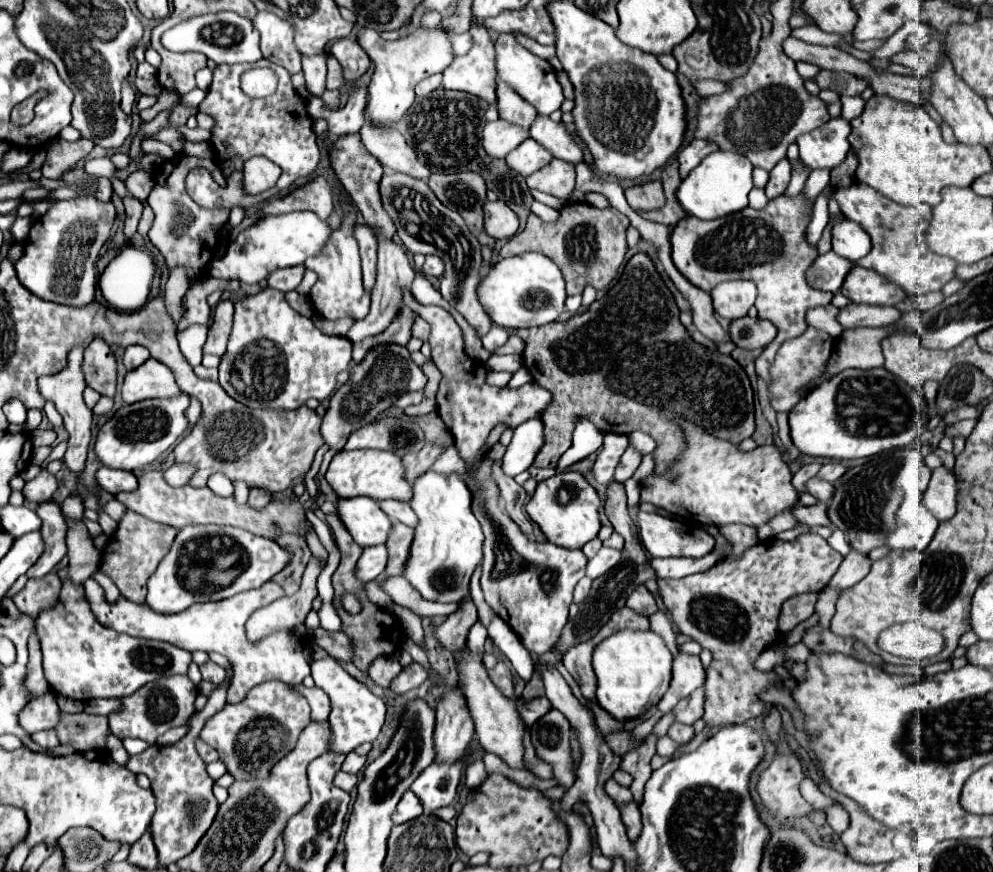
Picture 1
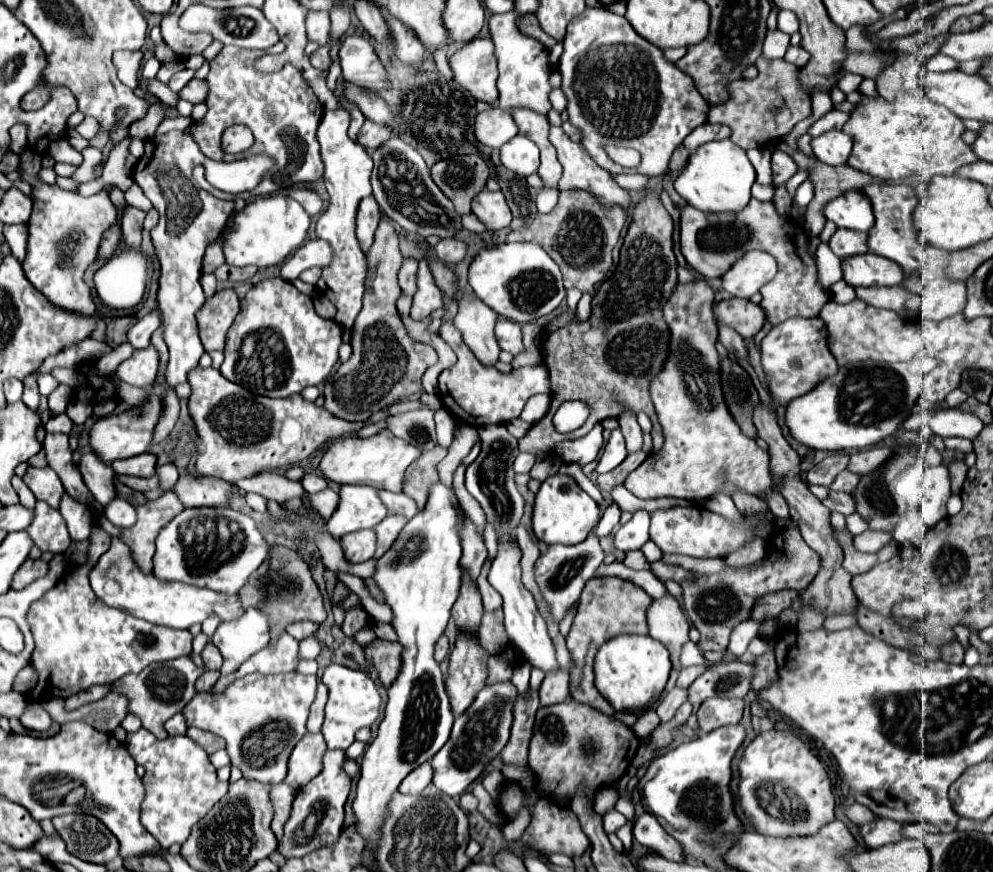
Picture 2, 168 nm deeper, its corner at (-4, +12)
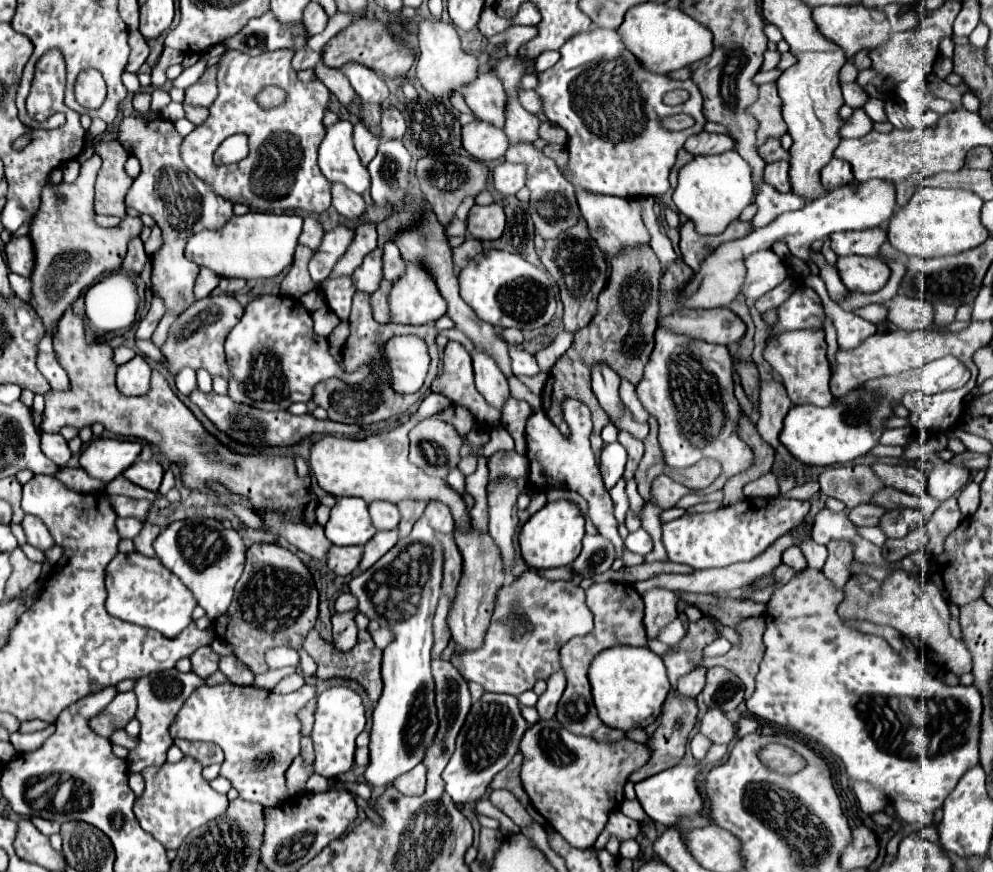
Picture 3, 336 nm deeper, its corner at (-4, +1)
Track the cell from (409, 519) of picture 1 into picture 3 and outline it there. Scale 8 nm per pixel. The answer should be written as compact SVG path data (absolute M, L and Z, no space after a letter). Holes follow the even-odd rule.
M372 502L370 514L376 530L394 530L400 524L398 506L392 502Z

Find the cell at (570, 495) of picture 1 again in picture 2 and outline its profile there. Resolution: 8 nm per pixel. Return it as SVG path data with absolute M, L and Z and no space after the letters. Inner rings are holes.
M552 475L542 483L540 491L536 493L536 501L532 509L532 531L536 539L546 545L552 543L576 545L588 537L588 533L598 523L598 519L600 519L600 511L596 501L588 493L584 493L574 479L566 475Z

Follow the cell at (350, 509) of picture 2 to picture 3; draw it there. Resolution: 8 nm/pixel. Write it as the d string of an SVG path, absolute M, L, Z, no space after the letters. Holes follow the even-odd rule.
M338 498L330 512L330 520L324 526L326 538L336 546L364 546L374 534L368 504L360 498Z

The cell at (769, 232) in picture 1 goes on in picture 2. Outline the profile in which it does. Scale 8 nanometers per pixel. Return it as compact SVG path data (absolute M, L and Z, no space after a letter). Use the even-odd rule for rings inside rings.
M750 199L750 203L738 213L704 213L690 205L682 209L680 217L680 247L688 265L702 277L722 277L746 251L762 249L776 257L776 277L760 289L766 319L778 325L790 317L816 317L822 305L830 299L826 289L820 287L816 261L808 255L806 233L794 223L784 223L772 203Z

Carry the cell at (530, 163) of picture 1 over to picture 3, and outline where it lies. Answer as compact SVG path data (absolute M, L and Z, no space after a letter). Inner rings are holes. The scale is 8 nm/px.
M502 162L494 168L492 176L494 176L496 190L500 190L504 196L516 194L526 184L526 166L524 164Z

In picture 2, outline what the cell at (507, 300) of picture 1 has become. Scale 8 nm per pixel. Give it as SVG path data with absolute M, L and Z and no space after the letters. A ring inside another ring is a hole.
M500 243L482 249L470 263L468 283L480 301L516 323L530 323L550 315L566 297L556 261L534 243Z

